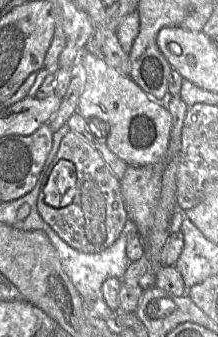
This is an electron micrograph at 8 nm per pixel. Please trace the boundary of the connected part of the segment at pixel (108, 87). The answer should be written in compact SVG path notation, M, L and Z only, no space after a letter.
M82 51L79 62L86 72L86 82L79 97L77 111L85 119L96 119L104 130L108 148L127 165L145 166L163 159L172 129L172 115L152 98L135 78L109 65L100 53Z

